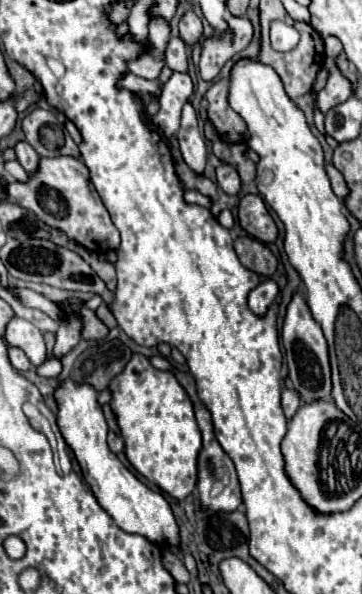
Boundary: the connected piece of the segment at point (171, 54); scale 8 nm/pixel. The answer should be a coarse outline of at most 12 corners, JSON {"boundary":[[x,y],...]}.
{"boundary":[[169,37],[165,65],[187,71],[187,47],[179,37]]}

